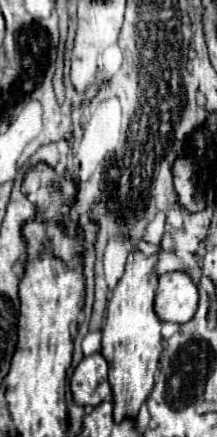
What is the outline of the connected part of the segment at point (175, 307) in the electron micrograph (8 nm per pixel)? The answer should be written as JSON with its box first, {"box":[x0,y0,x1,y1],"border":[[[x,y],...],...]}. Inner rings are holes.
{"box":[155,273,199,323],"border":[[[165,273],[159,277],[159,287],[155,293],[155,311],[161,321],[187,323],[193,319],[199,305],[197,283],[185,273]]]}

